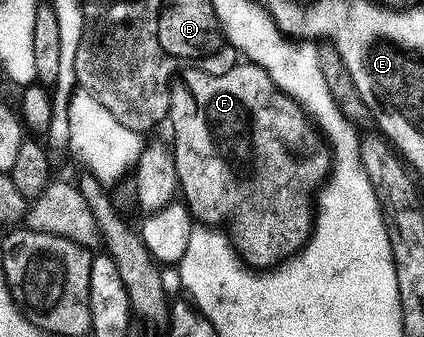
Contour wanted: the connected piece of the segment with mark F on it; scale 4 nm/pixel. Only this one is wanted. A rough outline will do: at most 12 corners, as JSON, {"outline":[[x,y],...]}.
{"outline":[[252,64],[189,70],[183,201],[241,261],[300,252],[331,154]]}

